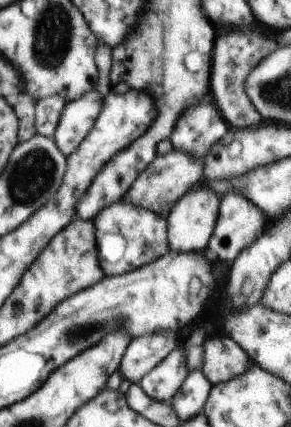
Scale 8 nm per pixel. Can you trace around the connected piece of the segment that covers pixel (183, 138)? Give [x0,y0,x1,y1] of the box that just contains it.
[169,96,228,161]

